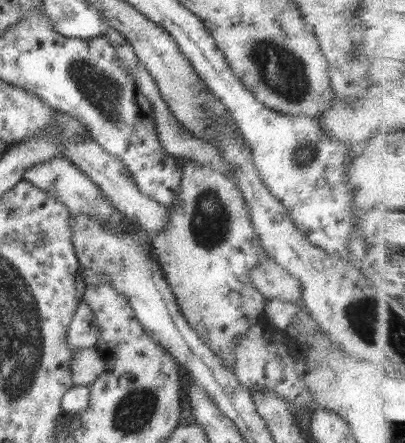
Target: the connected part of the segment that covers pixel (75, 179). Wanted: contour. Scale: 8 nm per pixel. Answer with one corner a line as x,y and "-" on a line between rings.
66,157
50,159
38,165
32,165
22,180
28,180
32,185
43,189
47,194
50,194
56,200
64,203
68,207
68,211
72,216
88,215
94,221
102,223
104,229
116,231
120,229
122,233
130,233
132,229
136,229
137,225
129,220
116,206
111,204
111,201
102,193
100,186
96,185
76,164
72,163

